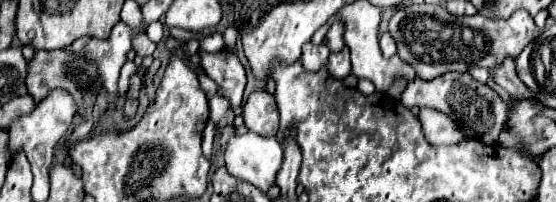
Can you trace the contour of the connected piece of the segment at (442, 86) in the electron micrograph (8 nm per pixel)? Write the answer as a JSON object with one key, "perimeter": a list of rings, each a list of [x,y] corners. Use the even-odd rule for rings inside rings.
{"perimeter":[[[446,73],[440,75],[432,81],[424,81],[416,77],[404,93],[400,95],[400,101],[404,107],[432,107],[438,109],[450,117],[454,117],[472,139],[480,139],[482,143],[496,143],[500,131],[508,123],[508,105],[492,91],[488,85],[478,83],[476,79],[470,77],[470,73]]]}

